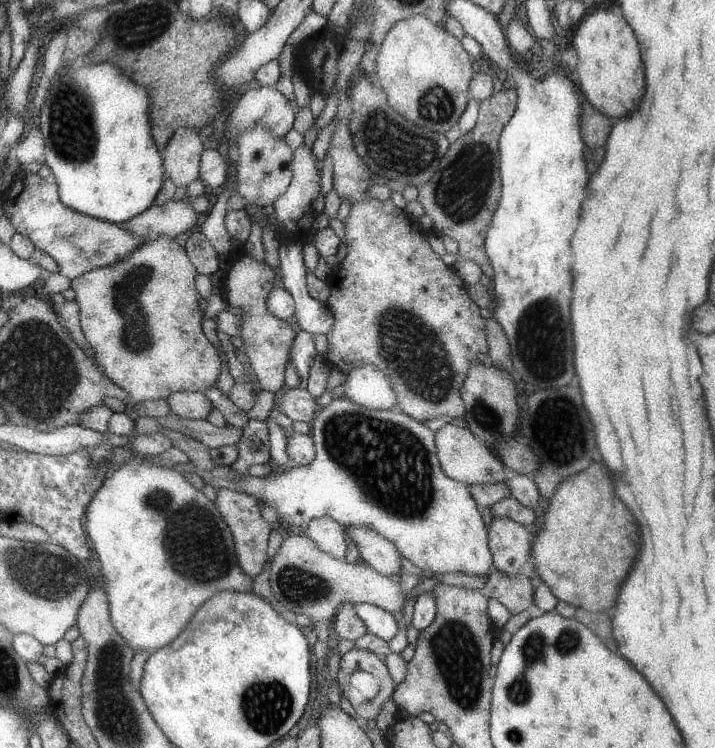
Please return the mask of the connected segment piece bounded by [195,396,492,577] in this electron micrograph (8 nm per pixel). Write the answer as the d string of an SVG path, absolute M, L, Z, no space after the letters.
M343 396L336 400L331 400L325 408L318 408L316 416L309 423L310 438L314 445L314 458L307 465L297 465L285 470L282 474L273 476L271 473L264 478L255 478L247 474L245 477L235 475L227 466L214 467L210 471L199 471L195 473L201 477L204 484L207 484L214 489L234 489L253 496L258 502L274 507L279 514L278 526L286 527L289 524L297 526L307 526L308 523L315 518L323 516L330 517L335 520L335 523L341 524L345 528L351 527L366 527L374 529L380 536L391 540L391 543L397 548L397 551L409 560L412 565L421 569L425 574L435 573L462 573L472 575L473 577L487 577L488 568L492 565L492 557L487 547L486 534L486 517L483 510L479 509L475 502L469 497L467 486L461 482L445 477L441 471L439 462L437 461L436 449L434 446L434 432L431 432L424 423L416 422L413 418L401 414L396 410L373 411L367 408L359 407L350 401L347 401Z

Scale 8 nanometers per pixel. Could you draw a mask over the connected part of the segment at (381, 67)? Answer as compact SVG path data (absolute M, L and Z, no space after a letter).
M417 14L395 22L385 34L375 58L375 76L379 79L388 106L403 119L420 128L444 133L454 126L469 100L468 83L472 78L473 59L463 50L460 41L448 34L444 28Z

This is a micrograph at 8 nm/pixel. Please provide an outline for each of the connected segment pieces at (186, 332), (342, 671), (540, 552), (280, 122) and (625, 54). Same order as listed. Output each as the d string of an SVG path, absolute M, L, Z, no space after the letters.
M160 235L155 238L145 238L143 242L135 251L132 251L123 261L118 261L112 266L105 266L102 268L95 268L94 270L81 274L70 282L70 288L75 292L74 302L77 304L80 328L87 343L91 346L96 359L96 364L101 368L106 378L116 386L128 393L127 401L133 404L145 400L167 399L171 394L178 391L201 391L214 386L216 379L219 377L221 370L221 356L216 352L215 348L205 338L201 330L201 315L203 315L204 296L197 294L194 288L194 278L197 275L195 268L187 259L184 248L178 246L174 238Z
M356 647L341 656L337 672L337 683L341 696L347 699L355 713L366 721L375 718L380 711L381 705L392 696L395 688L383 660L371 652Z
M597 462L589 464L585 470L560 481L548 503L547 510L537 518L540 523L534 527L525 526L529 532L534 530L534 535L531 534L528 570L535 570L539 582L547 586L557 601L566 602L585 611L603 611L613 606L615 590L633 562L637 550L635 548L637 534L635 522L631 522L631 516L627 514L625 506L615 496L611 496L611 482L607 478L607 472Z
M262 86L245 92L232 106L225 123L225 137L230 144L235 144L239 131L258 123L265 126L273 137L283 138L293 122L291 102L273 87Z
M593 10L575 24L571 44L577 56L574 79L583 99L600 114L621 116L635 108L643 92L643 70L637 52L637 42L619 12Z

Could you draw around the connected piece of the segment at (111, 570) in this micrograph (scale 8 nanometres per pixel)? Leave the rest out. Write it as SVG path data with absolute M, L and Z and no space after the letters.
M126 455L120 462L115 465L113 474L104 478L103 483L93 494L91 501L85 510L85 530L86 536L91 540L93 548L97 553L97 558L101 563L101 574L105 583L106 600L108 603L108 614L111 625L115 633L127 644L127 647L135 653L157 651L161 649L167 642L171 642L181 630L183 626L189 622L189 618L193 616L193 612L199 608L201 602L205 602L215 592L222 591L249 591L252 588L252 582L249 580L239 567L236 553L234 550L234 541L232 533L221 519L220 513L214 506L214 502L210 502L201 491L196 490L181 476L181 472L177 472L176 468L161 467L154 463L149 465L142 459L134 459Z

